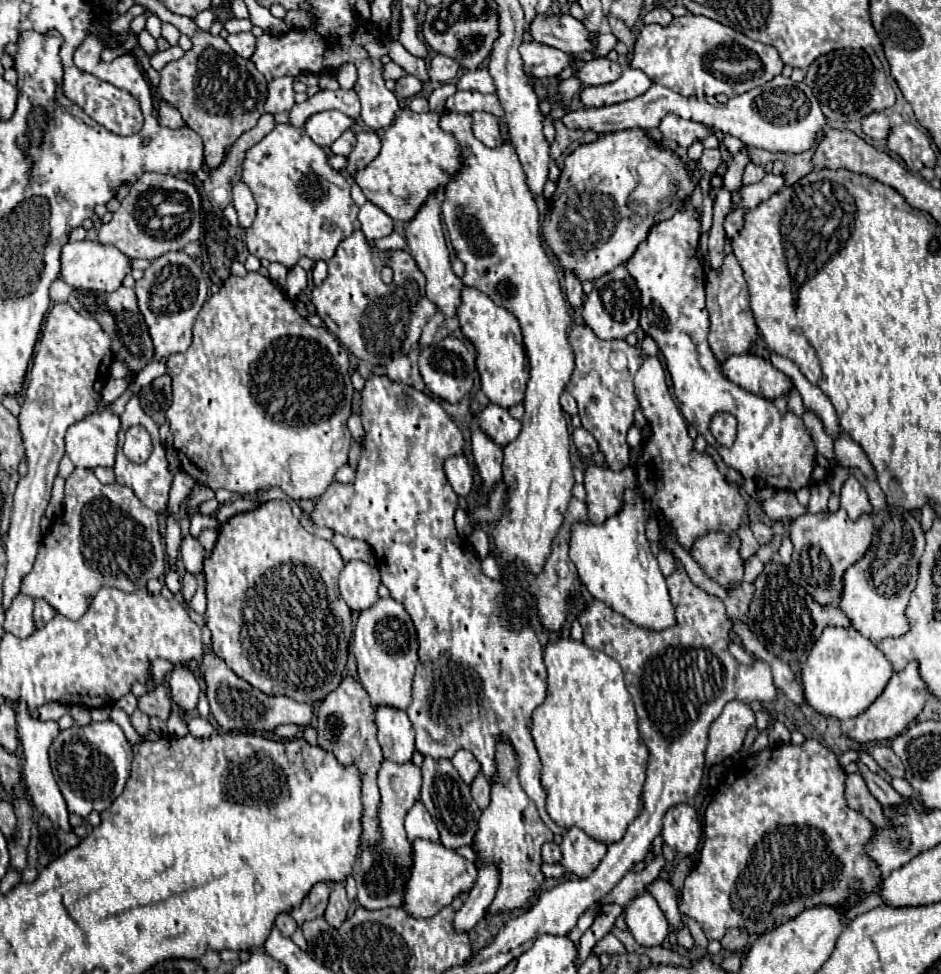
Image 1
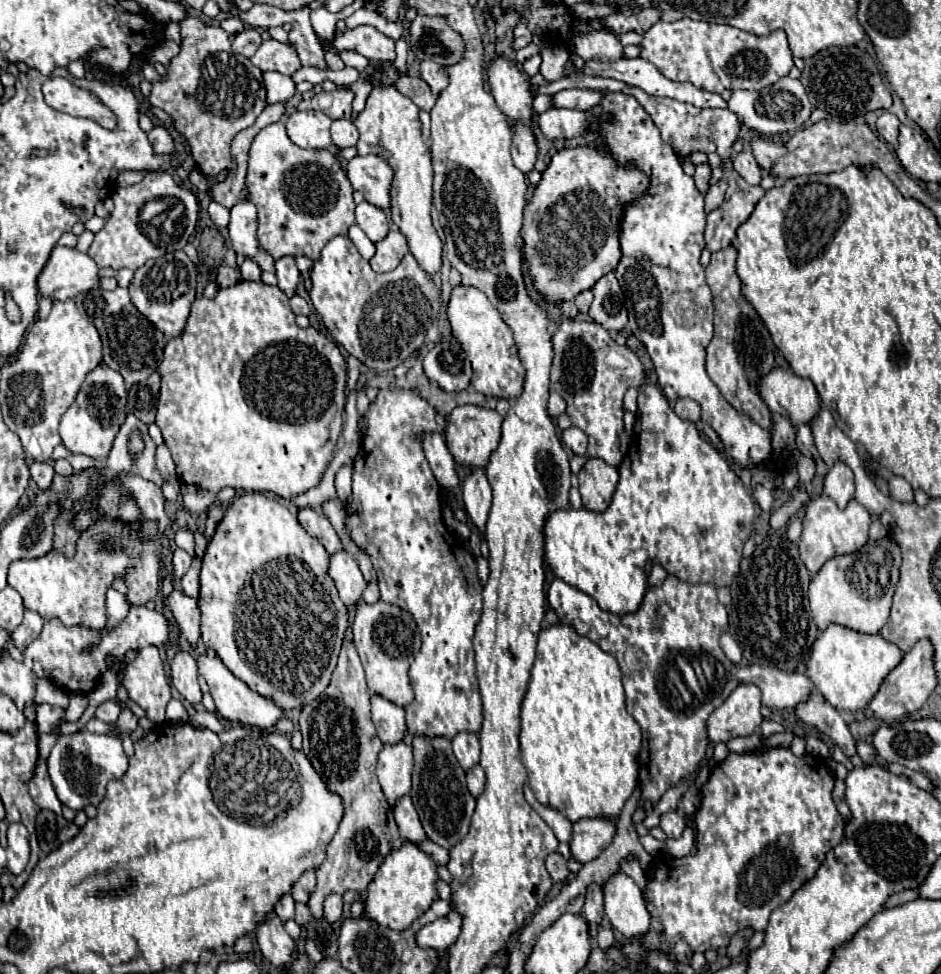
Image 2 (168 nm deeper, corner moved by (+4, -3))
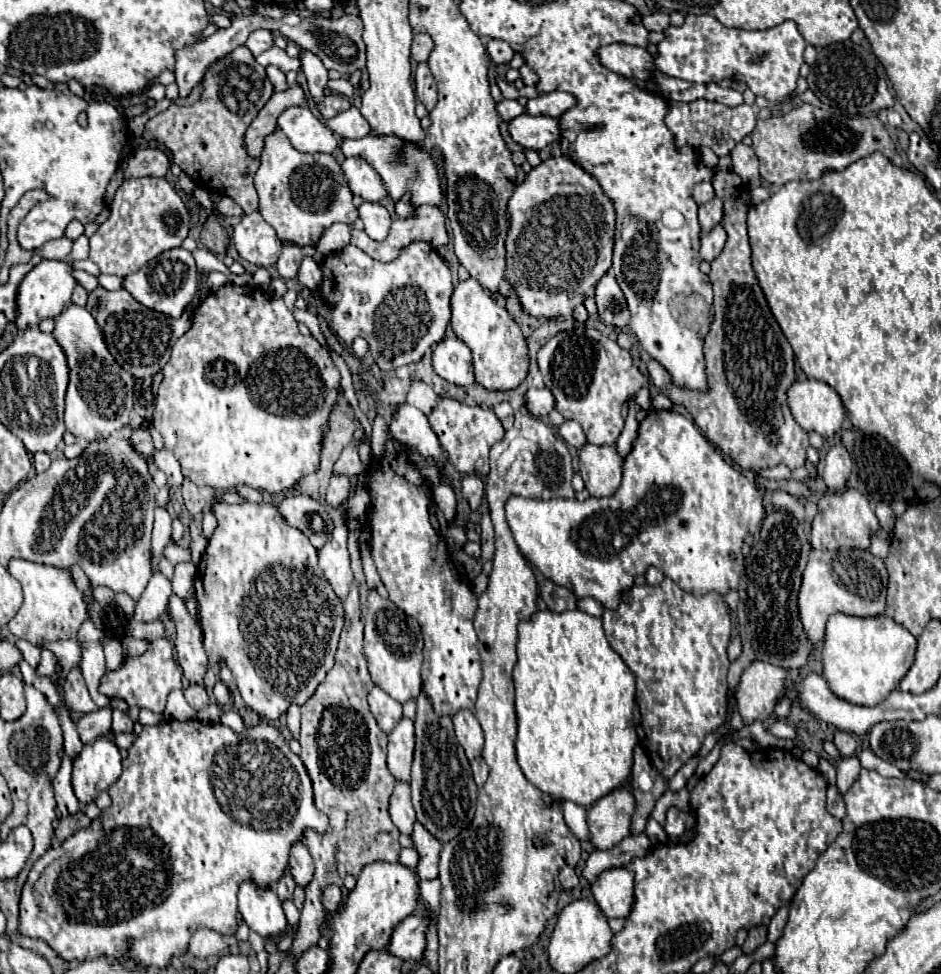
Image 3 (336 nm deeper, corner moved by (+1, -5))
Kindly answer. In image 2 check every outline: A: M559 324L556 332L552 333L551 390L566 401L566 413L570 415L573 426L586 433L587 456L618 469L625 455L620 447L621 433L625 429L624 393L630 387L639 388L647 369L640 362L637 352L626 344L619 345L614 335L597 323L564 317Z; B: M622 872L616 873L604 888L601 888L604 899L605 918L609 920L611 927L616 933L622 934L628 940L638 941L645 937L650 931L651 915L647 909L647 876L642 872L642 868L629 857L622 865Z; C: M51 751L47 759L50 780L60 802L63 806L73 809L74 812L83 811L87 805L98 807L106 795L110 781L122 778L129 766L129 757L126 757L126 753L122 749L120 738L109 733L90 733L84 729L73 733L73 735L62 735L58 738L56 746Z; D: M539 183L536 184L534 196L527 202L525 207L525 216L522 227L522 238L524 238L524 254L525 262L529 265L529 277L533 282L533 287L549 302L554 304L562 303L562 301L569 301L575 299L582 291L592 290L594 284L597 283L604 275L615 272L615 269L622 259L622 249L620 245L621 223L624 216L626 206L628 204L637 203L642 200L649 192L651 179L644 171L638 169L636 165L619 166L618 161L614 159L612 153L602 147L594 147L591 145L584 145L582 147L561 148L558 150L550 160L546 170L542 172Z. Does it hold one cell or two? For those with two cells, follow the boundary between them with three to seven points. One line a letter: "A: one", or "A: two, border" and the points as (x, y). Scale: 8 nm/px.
A: one
B: two, border (622, 872), (627, 874), (645, 895)
C: one
D: one

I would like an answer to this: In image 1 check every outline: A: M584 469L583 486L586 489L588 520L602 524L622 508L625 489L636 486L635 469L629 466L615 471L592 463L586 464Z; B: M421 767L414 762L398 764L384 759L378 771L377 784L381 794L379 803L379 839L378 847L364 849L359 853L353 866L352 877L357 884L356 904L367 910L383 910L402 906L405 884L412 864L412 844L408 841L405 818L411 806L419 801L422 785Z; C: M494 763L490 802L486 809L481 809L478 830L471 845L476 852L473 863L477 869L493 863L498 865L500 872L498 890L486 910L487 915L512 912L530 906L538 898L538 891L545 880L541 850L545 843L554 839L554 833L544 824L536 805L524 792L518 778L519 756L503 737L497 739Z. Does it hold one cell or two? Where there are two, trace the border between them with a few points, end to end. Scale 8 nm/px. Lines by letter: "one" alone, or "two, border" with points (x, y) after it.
A: one
B: one
C: one

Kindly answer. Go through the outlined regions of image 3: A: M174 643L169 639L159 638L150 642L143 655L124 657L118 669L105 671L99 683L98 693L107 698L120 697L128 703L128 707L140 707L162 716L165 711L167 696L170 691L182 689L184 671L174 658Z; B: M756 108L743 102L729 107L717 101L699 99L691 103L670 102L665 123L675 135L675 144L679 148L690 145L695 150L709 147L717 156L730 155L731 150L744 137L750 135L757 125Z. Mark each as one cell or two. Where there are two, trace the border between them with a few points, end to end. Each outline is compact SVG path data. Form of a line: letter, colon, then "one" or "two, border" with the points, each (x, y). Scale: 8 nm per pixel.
A: one
B: one

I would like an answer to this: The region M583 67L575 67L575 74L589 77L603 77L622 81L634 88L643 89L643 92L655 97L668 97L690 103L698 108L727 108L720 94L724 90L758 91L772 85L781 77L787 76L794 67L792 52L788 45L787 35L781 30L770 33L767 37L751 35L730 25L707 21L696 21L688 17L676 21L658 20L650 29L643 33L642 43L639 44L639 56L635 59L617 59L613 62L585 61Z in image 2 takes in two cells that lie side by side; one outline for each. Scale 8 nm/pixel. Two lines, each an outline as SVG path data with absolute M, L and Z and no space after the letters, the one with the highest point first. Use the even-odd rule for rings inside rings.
M688 17L654 23L643 33L639 57L654 64L658 72L670 81L689 83L694 88L719 94L726 89L731 92L762 90L787 76L794 67L787 35L781 30L767 37L758 37L730 25Z
M636 56L635 59L617 59L613 62L601 62L601 61L585 61L583 67L575 67L575 74L583 74L589 77L603 77L607 79L614 79L622 81L628 85L632 85L634 88L643 89L643 92L648 95L655 95L655 97L668 97L675 99L675 101L681 101L683 103L690 103L694 107L698 108L727 108L727 101L724 101L720 97L719 93L709 93L698 88L694 88L694 85L689 83L680 83L670 81L666 77L663 77L662 73L658 72L658 68L651 64L650 61L642 59Z

